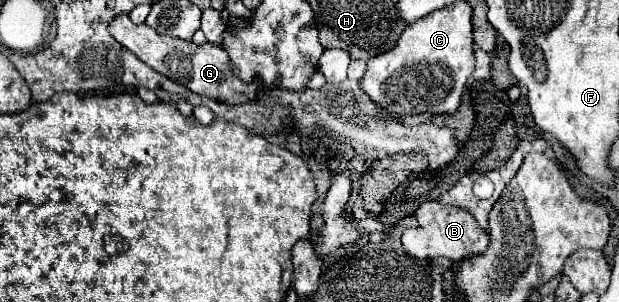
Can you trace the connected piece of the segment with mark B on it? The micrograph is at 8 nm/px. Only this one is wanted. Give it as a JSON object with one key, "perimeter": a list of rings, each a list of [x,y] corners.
{"perimeter":[[[423,202],[415,212],[419,226],[406,229],[401,242],[407,252],[411,252],[415,258],[430,260],[437,257],[444,257],[452,261],[460,261],[469,254],[483,252],[489,246],[487,232],[473,220],[473,216],[467,210],[455,210],[455,206],[443,206],[439,202]]]}

